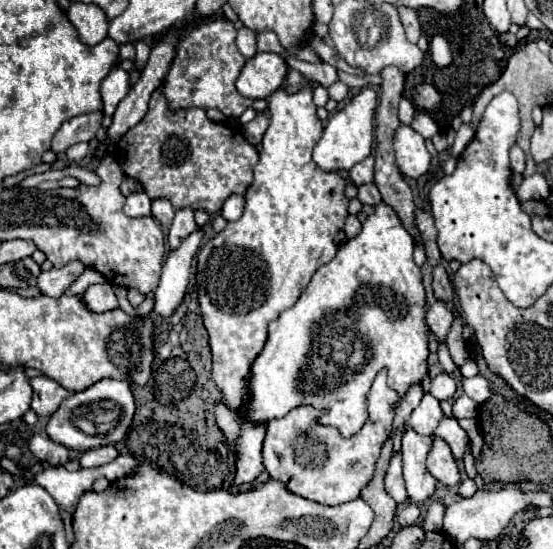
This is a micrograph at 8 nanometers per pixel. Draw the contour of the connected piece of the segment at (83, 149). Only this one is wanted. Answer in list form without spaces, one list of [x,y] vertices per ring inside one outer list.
[[[79,142],[69,147],[66,151],[68,160],[78,162],[89,153],[89,144],[87,142]]]

